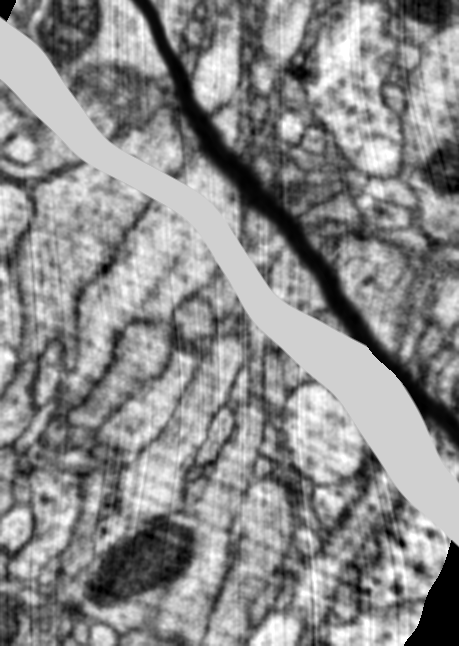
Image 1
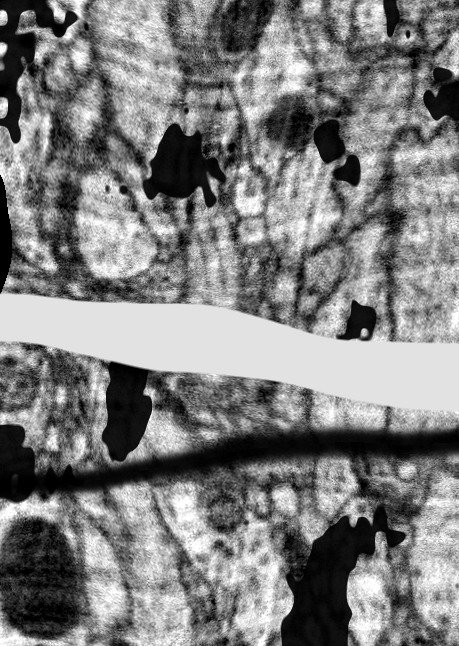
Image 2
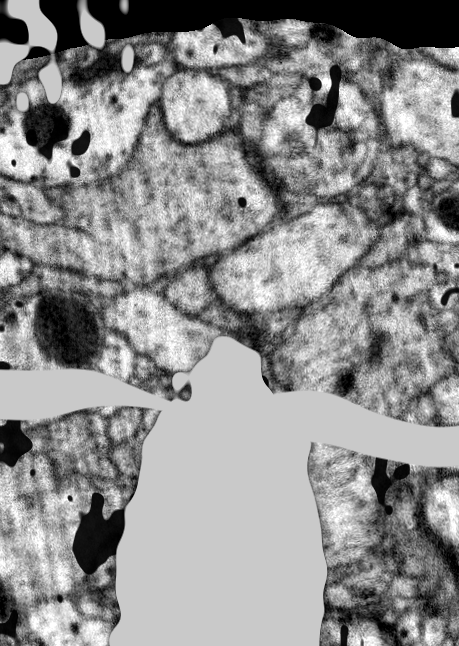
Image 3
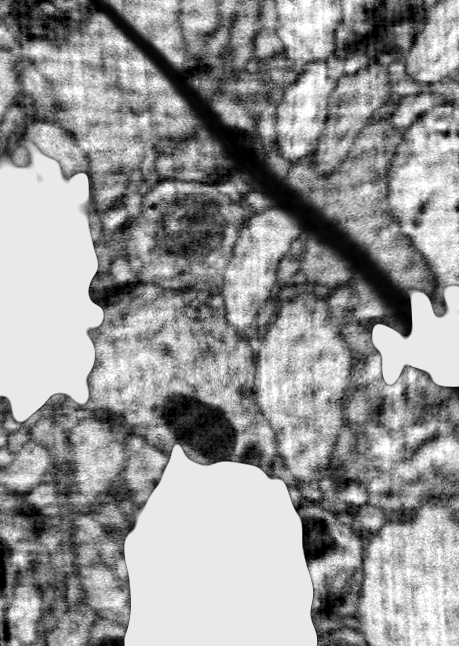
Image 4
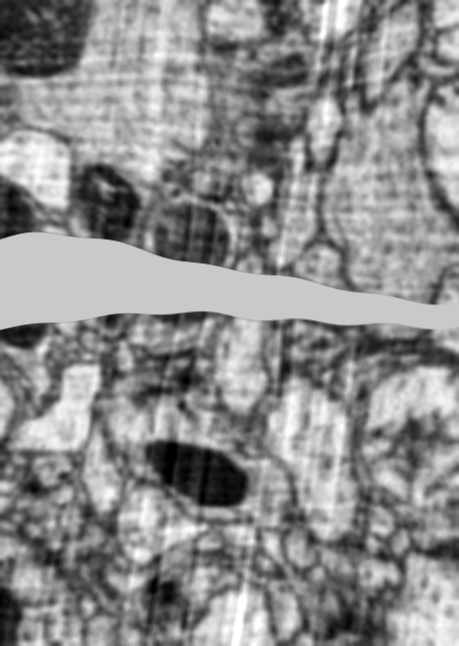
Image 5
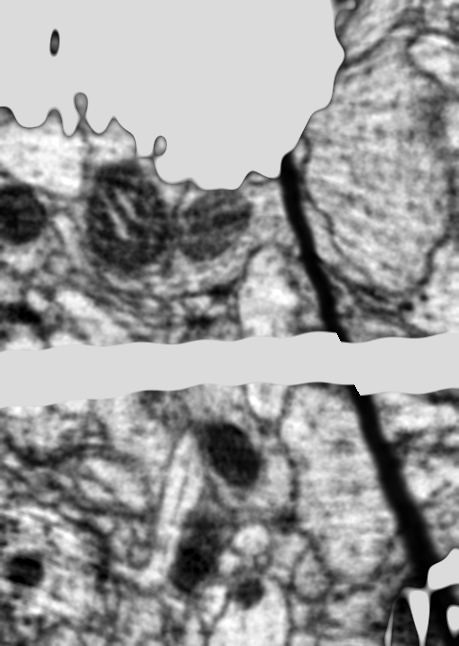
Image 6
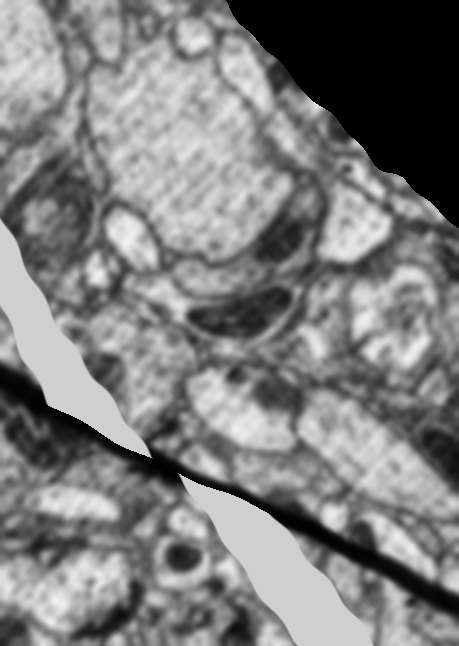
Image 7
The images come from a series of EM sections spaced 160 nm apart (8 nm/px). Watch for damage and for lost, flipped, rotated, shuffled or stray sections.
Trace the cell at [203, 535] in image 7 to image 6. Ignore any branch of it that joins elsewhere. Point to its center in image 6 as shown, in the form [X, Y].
[136, 433]

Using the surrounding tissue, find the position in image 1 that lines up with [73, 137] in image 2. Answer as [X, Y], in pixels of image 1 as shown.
[345, 516]

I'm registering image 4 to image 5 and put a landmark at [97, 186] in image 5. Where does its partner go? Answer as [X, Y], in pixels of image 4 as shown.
[98, 189]

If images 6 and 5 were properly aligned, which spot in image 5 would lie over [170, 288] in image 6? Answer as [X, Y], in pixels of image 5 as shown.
[145, 345]

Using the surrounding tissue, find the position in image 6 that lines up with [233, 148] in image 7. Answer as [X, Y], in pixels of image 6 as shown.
[411, 177]

